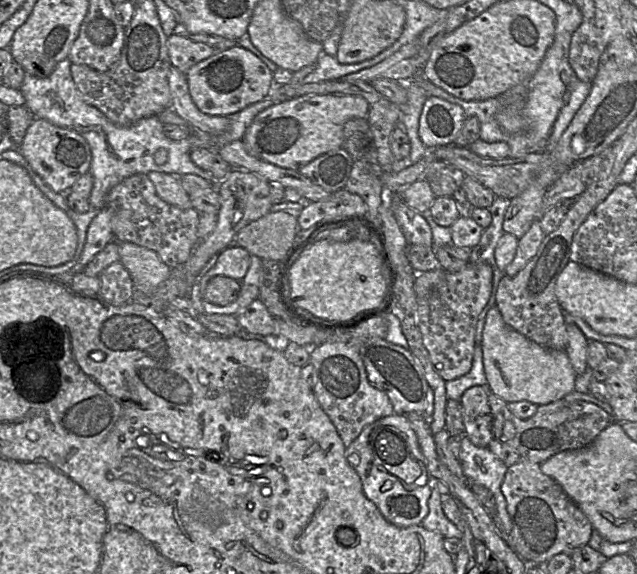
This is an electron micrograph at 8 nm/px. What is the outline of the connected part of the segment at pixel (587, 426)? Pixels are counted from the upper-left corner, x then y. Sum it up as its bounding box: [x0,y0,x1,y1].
[487,387,615,464]

